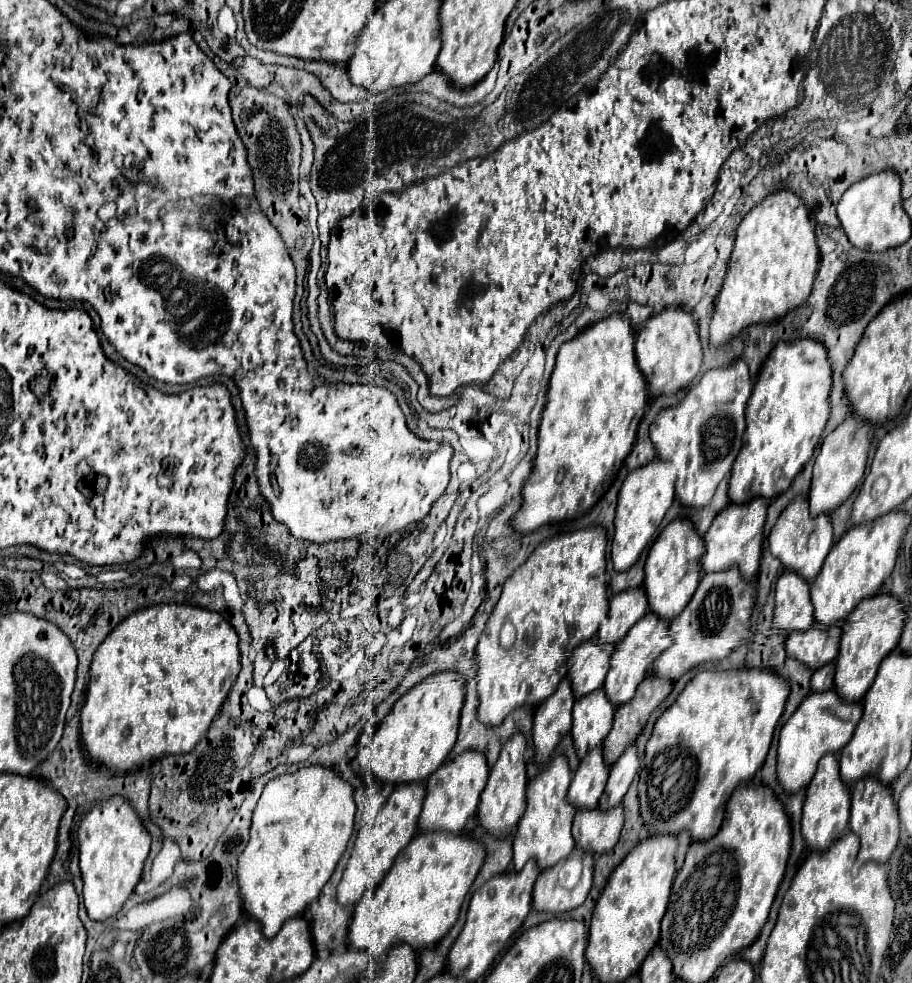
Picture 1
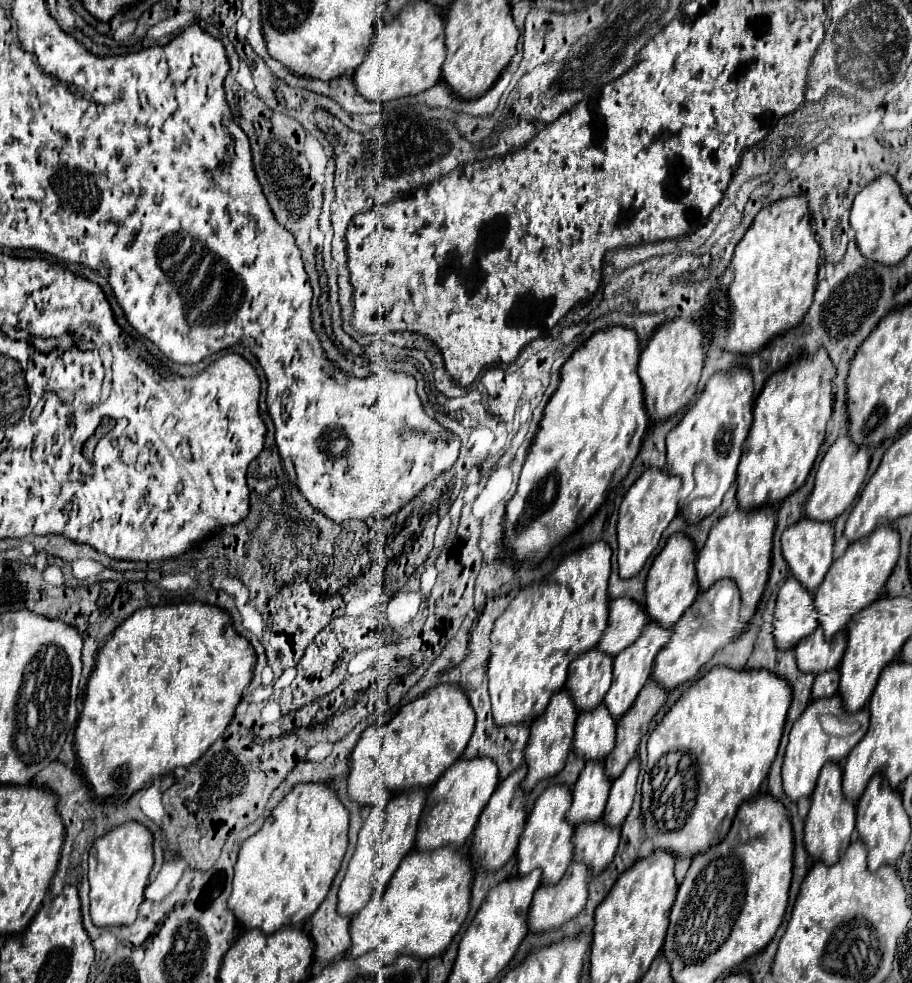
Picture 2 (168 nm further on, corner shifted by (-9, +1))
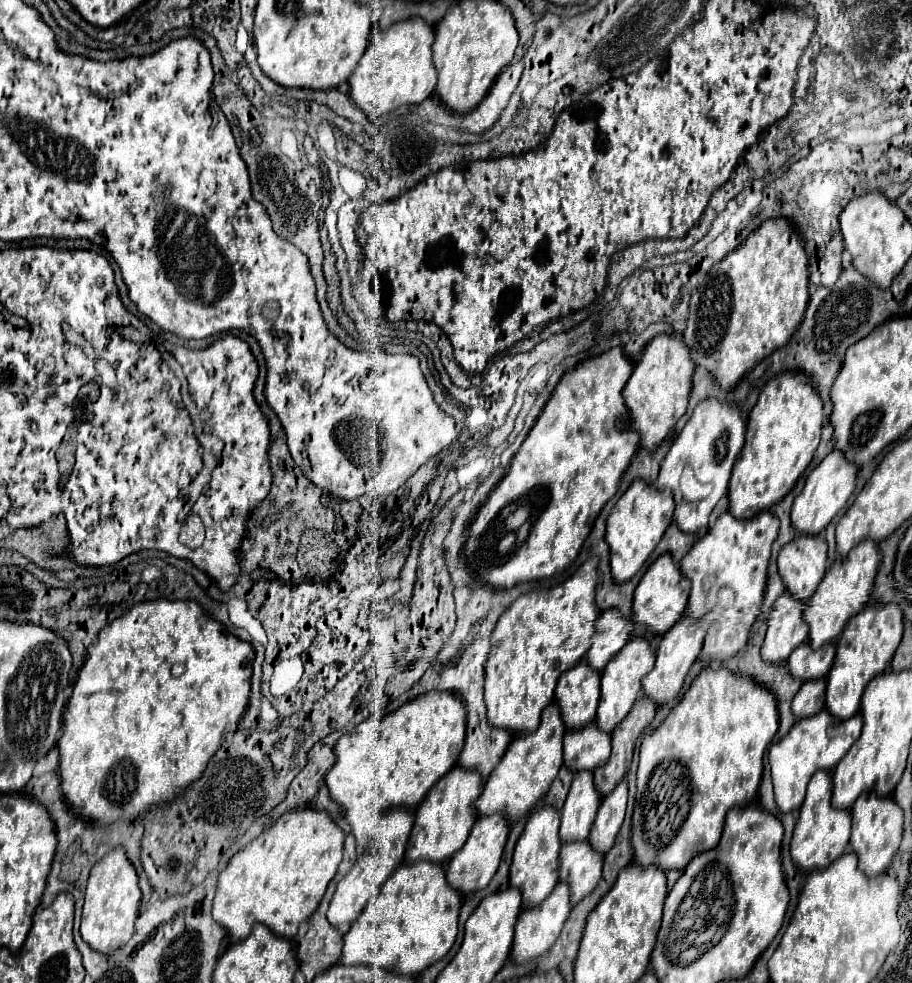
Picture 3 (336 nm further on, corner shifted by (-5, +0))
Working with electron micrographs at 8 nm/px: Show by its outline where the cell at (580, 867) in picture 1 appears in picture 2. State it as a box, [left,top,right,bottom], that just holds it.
[528,861,590,932]

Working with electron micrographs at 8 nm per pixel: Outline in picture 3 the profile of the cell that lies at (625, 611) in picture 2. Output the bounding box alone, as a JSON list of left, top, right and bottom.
[586,609,634,671]

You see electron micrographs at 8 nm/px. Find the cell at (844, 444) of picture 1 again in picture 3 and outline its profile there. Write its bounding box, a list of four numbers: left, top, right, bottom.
[792,451,858,535]

